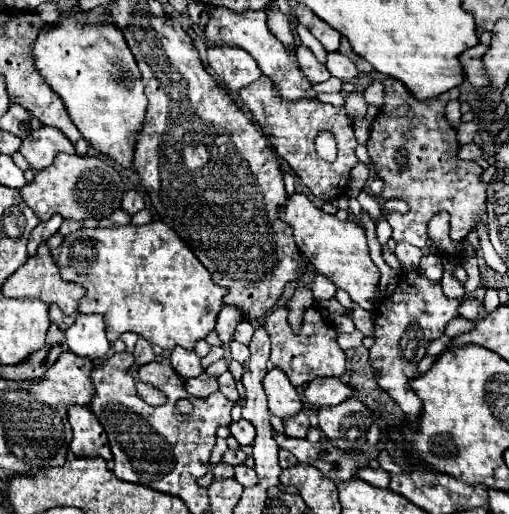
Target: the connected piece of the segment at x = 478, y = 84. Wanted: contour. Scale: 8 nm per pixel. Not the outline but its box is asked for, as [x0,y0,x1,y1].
[459,44,489,88]

